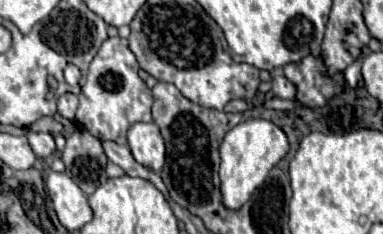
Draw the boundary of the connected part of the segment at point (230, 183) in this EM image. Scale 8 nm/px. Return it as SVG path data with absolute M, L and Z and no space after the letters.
M263 118L245 120L237 124L233 130L229 130L219 146L219 154L221 154L219 178L221 178L221 196L223 196L225 208L239 210L251 198L251 194L259 188L259 184L263 184L269 170L287 152L289 152L289 142L283 130Z

